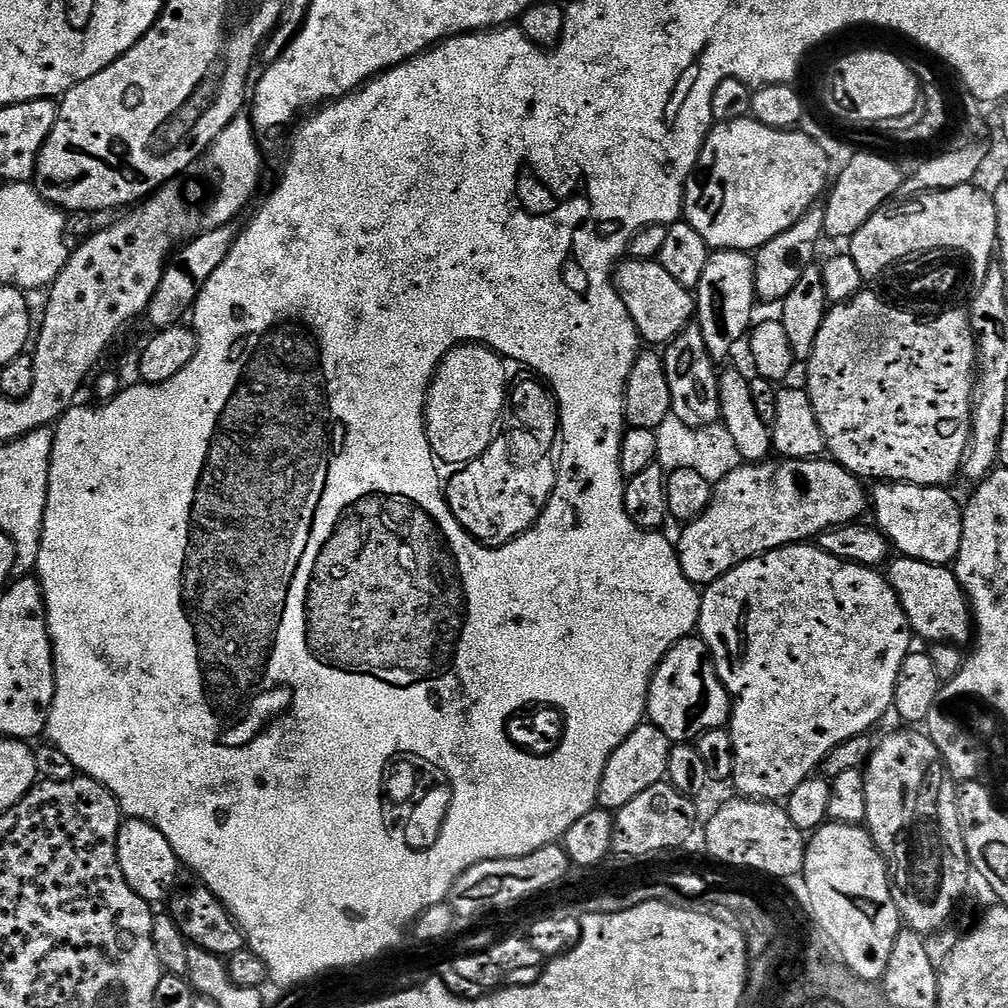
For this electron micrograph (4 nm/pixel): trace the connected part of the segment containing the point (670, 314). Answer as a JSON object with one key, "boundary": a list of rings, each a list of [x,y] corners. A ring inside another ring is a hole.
{"boundary":[[[625,259],[616,265],[614,283],[645,345],[667,345],[669,340],[673,340],[681,330],[693,323],[696,311],[693,293],[682,286],[682,282],[674,282],[674,277],[662,270],[656,260]]]}

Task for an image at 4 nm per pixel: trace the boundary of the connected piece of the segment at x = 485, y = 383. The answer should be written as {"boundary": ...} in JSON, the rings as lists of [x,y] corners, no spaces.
{"boundary":[[[460,350],[450,358],[443,358],[428,388],[427,406],[424,411],[427,440],[439,463],[445,465],[450,460],[460,462],[468,458],[477,460],[485,452],[484,446],[490,440],[500,404],[502,404],[502,394],[504,394],[504,370],[494,356],[482,350]]]}

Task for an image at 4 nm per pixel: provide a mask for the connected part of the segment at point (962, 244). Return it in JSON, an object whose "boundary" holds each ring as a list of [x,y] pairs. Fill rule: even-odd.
{"boundary":[[[970,183],[954,186],[945,192],[922,192],[918,196],[885,204],[873,216],[866,218],[864,225],[847,241],[847,255],[854,258],[854,266],[858,266],[868,282],[872,282],[875,276],[883,277],[901,260],[909,260],[922,252],[945,250],[963,254],[970,261],[971,271],[983,278],[994,262],[994,253],[998,248],[996,202],[989,193],[987,196],[976,187],[975,183]]]}

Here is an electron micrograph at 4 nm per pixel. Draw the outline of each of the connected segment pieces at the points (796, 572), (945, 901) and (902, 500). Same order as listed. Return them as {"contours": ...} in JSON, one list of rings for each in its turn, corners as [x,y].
{"contours":[[[[805,542],[802,544],[787,544],[785,548],[775,548],[769,552],[764,552],[761,556],[750,558],[746,562],[742,562],[738,566],[734,566],[724,576],[720,576],[703,589],[700,597],[700,622],[698,625],[699,639],[703,640],[708,648],[709,654],[712,656],[712,661],[716,667],[718,678],[724,684],[724,689],[728,691],[732,698],[732,715],[730,717],[730,731],[732,733],[732,741],[734,742],[734,770],[732,771],[731,783],[736,784],[736,788],[741,797],[749,800],[766,800],[769,802],[784,802],[787,801],[790,794],[794,794],[794,790],[798,790],[798,786],[802,786],[802,782],[813,775],[823,765],[824,759],[830,754],[830,750],[834,750],[834,746],[838,746],[842,742],[846,742],[855,736],[865,735],[887,712],[892,708],[892,699],[894,698],[894,686],[898,682],[898,670],[902,670],[902,662],[907,658],[910,649],[913,647],[914,633],[908,626],[908,615],[902,610],[900,599],[896,596],[892,585],[888,583],[883,575],[879,576],[879,571],[876,568],[864,568],[860,564],[845,564],[843,560],[834,558],[830,554],[823,552],[819,546],[813,546],[811,543]]],[[[904,730],[908,732],[892,732],[884,741],[877,743],[872,749],[872,756],[869,757],[862,771],[864,773],[864,785],[866,786],[866,827],[872,840],[876,844],[876,849],[880,851],[880,856],[888,868],[888,875],[892,881],[892,897],[900,911],[901,921],[907,927],[913,928],[915,932],[929,934],[936,932],[939,928],[944,928],[948,924],[948,919],[956,912],[956,903],[964,896],[964,891],[968,888],[968,872],[970,876],[970,865],[968,863],[968,851],[964,841],[964,831],[960,821],[960,811],[958,810],[957,781],[948,775],[948,769],[944,767],[944,759],[940,756],[940,751],[934,746],[934,742],[929,736],[920,730]]],[[[880,482],[871,489],[870,508],[876,511],[875,527],[897,548],[900,556],[909,556],[927,564],[951,565],[962,546],[964,513],[961,501],[956,501],[944,486],[928,488],[925,484]]]]}

